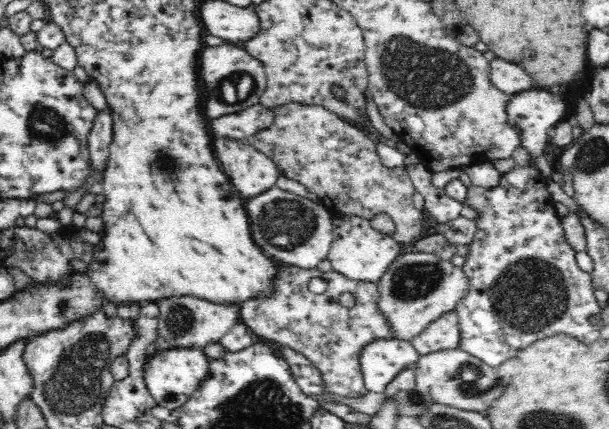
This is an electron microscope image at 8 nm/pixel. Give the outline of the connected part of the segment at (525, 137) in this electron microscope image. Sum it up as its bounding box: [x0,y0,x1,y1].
[507,91,568,180]

